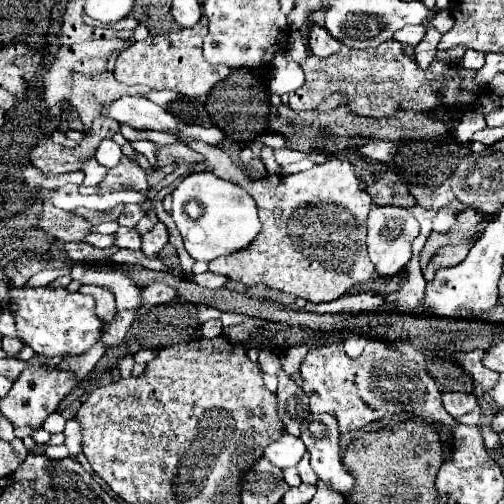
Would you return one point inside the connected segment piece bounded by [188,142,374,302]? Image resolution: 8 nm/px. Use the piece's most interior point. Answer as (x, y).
(311, 244)

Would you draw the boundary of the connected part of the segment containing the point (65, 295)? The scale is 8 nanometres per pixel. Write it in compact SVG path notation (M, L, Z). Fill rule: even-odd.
M12 288L10 298L18 304L14 318L20 338L40 356L52 358L82 354L102 334L102 324L94 312L92 296L68 292L66 288Z

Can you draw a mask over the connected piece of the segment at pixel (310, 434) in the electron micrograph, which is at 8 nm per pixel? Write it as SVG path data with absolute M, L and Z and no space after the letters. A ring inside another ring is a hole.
M310 414L302 424L302 442L310 452L310 462L314 472L326 486L342 496L352 492L356 478L348 472L340 454L340 430L334 416L326 414Z

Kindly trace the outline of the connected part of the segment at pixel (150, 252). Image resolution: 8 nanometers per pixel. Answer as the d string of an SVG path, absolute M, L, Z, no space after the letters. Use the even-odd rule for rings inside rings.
M158 222L148 234L142 236L142 252L146 256L158 256L158 252L166 242L168 242L168 230L162 222Z

